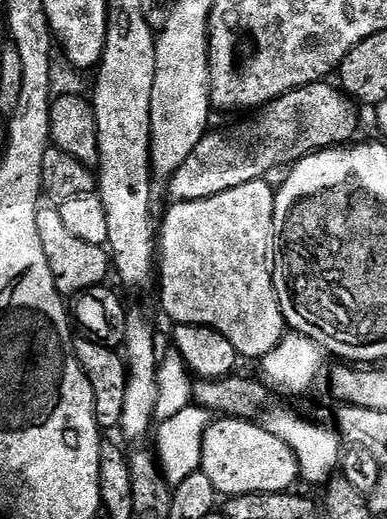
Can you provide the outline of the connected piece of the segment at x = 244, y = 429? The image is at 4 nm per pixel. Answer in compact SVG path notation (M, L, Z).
M218 417L205 429L202 441L201 463L199 470L210 477L214 489L221 496L231 497L244 494L278 494L291 492L295 483L301 478L299 463L295 454L274 433L270 433L264 425L249 421L244 417Z

